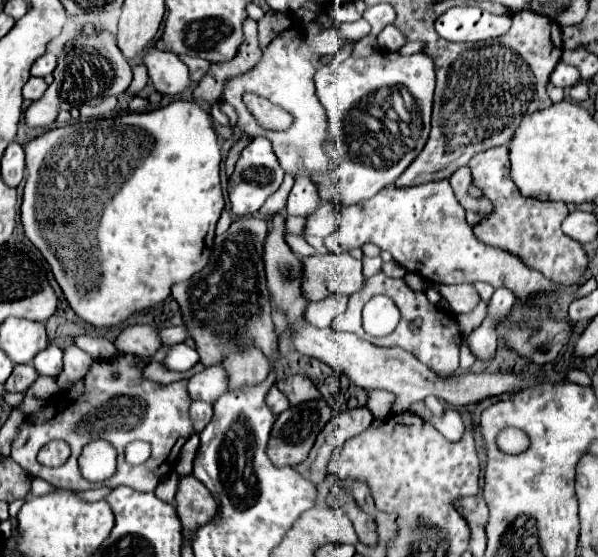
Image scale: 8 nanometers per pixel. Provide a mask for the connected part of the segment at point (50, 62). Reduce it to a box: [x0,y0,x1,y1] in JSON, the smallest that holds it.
[31,51,57,77]

